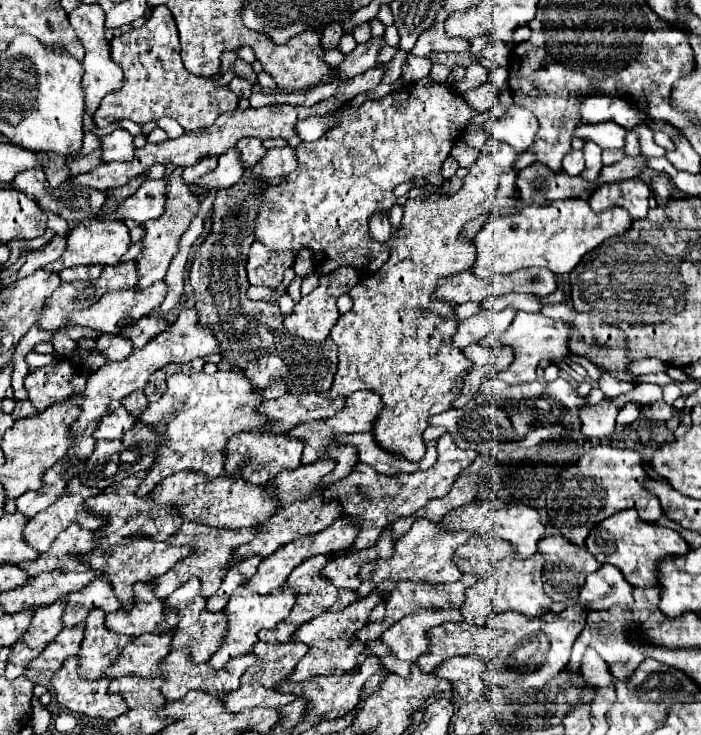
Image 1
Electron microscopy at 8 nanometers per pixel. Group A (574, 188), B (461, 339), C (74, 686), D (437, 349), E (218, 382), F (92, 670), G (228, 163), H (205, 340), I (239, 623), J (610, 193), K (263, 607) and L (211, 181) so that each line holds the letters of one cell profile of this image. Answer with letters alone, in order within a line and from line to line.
A
B
C
D
E
F
G L
H
I K
J

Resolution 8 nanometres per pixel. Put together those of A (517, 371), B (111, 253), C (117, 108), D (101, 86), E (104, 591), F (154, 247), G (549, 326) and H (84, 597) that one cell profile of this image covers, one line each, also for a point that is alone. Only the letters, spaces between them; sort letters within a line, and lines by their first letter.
A G
B
C
D
E H
F

